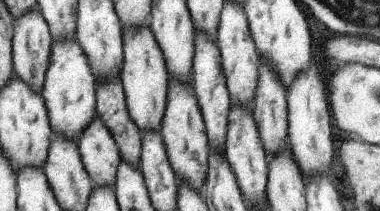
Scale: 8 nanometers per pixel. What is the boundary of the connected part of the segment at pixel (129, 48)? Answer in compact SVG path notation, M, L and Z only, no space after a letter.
M150 27L126 28L122 34L124 60L122 60L120 76L124 94L126 94L128 114L136 122L141 133L160 132L168 100L169 83L164 54L162 54Z

